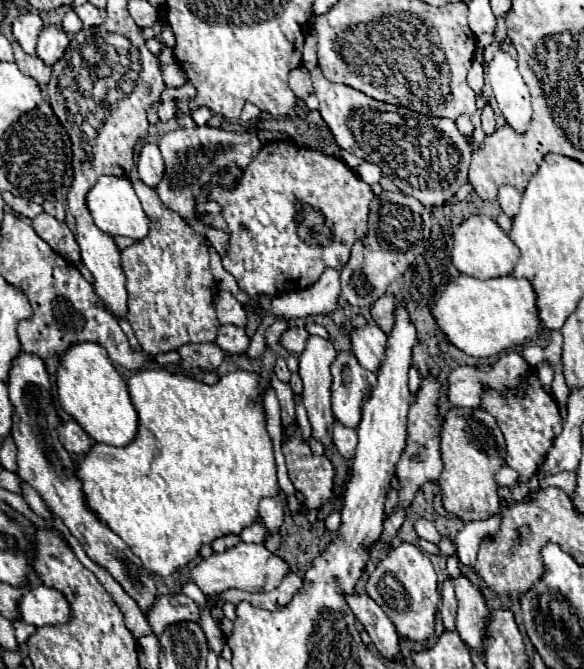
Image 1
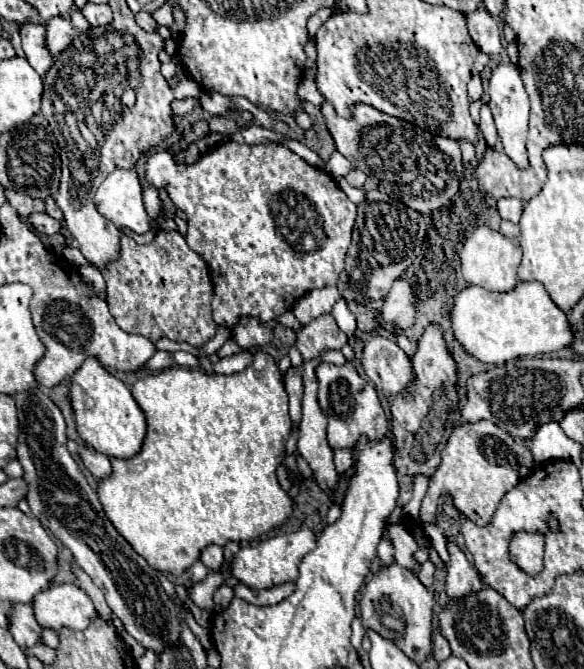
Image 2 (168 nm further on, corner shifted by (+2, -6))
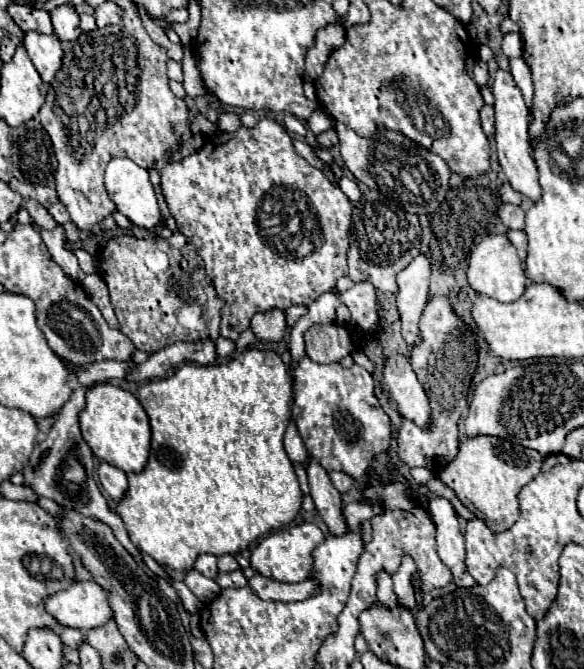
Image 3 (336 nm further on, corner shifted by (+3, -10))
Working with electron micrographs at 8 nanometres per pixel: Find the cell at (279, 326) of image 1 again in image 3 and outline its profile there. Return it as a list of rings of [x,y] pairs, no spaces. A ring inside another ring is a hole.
[[[248,348],[244,352],[234,354],[230,360],[216,364],[216,366],[200,366],[200,364],[192,364],[186,362],[174,376],[160,380],[150,380],[144,386],[140,386],[138,390],[138,400],[142,404],[142,408],[146,410],[148,418],[150,418],[150,426],[152,426],[152,450],[150,450],[150,460],[146,464],[146,468],[140,474],[128,474],[128,492],[124,496],[122,502],[118,502],[116,506],[116,514],[124,520],[124,526],[128,530],[130,540],[144,552],[148,552],[158,564],[174,568],[174,570],[190,570],[196,562],[198,554],[214,554],[214,556],[222,556],[222,554],[238,554],[244,552],[250,542],[266,536],[272,530],[278,530],[286,524],[290,524],[302,504],[302,490],[300,484],[296,480],[296,472],[294,466],[290,462],[290,458],[286,456],[284,450],[284,432],[286,426],[290,422],[290,404],[292,404],[292,378],[288,374],[286,364],[282,362],[280,354],[276,354],[274,350],[258,350],[258,348]]]

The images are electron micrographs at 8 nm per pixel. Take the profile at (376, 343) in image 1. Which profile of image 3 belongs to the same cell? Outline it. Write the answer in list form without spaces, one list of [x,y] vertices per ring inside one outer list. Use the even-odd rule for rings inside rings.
[[[392,354],[384,364],[384,392],[392,406],[414,424],[428,428],[432,422],[428,396],[418,382],[410,360],[402,354]]]

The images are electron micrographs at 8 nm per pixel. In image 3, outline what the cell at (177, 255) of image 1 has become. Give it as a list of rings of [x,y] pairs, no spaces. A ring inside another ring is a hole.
[[[174,232],[168,240],[164,238],[142,240],[130,234],[110,238],[102,250],[100,276],[110,290],[112,308],[120,322],[122,334],[128,336],[138,350],[152,354],[180,340],[186,340],[186,342],[188,340],[194,342],[202,338],[216,340],[220,336],[220,310],[224,308],[224,300],[216,296],[214,284],[204,270],[202,258],[194,250],[194,246],[188,242],[188,238],[182,236],[180,232]]]

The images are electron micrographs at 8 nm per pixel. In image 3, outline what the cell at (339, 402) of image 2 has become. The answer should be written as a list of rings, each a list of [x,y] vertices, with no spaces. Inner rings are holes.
[[[304,356],[290,372],[294,380],[292,420],[310,452],[310,456],[330,474],[334,470],[360,480],[374,456],[386,452],[392,440],[388,414],[374,396],[374,378],[358,364],[344,368],[336,364],[318,364]]]

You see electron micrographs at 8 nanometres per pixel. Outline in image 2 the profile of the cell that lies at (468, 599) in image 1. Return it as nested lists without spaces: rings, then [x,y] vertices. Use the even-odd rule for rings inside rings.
[[[447,542],[447,548],[451,554],[451,560],[447,564],[447,584],[445,584],[447,596],[457,600],[461,596],[479,592],[483,588],[481,578],[477,576],[475,568],[467,562],[465,554],[455,544]]]

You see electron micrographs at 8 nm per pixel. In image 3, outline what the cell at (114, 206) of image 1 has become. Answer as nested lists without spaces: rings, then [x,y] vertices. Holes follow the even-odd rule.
[[[112,158],[106,168],[106,188],[116,204],[116,210],[120,210],[132,224],[150,230],[160,222],[160,208],[158,208],[156,192],[148,178],[146,168],[138,166],[136,162],[132,162],[128,158]]]

